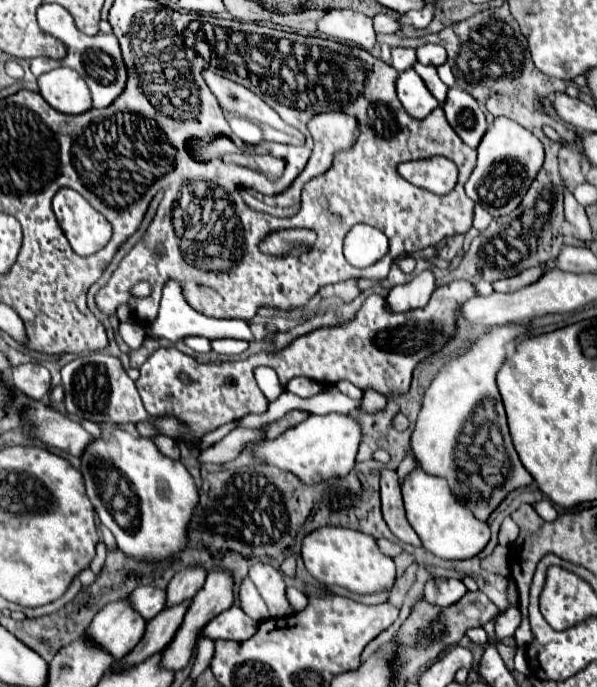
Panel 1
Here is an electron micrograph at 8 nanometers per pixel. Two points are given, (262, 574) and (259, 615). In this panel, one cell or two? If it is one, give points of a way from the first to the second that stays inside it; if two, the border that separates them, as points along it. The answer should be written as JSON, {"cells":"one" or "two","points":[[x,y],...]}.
{"cells":"two","points":[[248,577],[252,579],[261,598],[265,601],[270,617]]}

